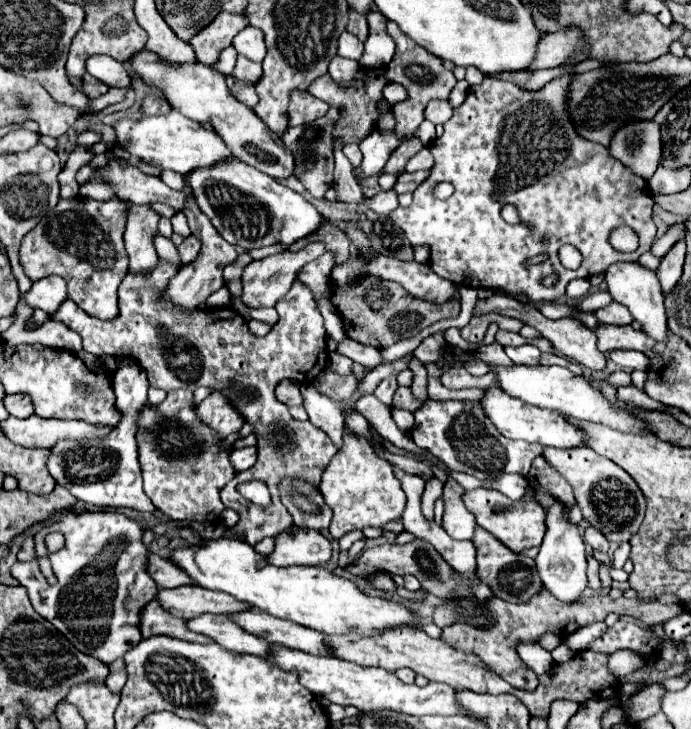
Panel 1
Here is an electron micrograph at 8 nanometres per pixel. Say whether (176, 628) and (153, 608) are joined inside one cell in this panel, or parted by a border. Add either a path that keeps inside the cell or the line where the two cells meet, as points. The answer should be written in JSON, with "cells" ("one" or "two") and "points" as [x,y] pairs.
{"cells":"one","points":[[163,616]]}

